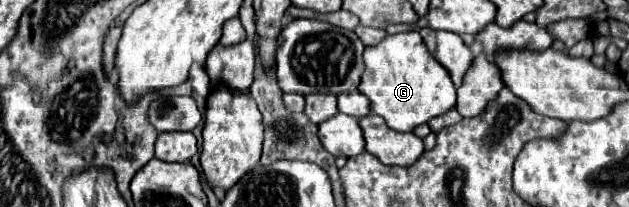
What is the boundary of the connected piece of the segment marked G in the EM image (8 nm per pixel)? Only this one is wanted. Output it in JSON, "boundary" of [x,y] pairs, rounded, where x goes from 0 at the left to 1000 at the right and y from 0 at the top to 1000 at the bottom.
{"boundary":[[[665,150],[614,169],[601,217],[582,227],[579,324],[569,440],[588,478],[588,536],[610,565],[626,633],[658,633],[661,604],[680,594],[725,507],[725,420],[712,343],[674,237]]]}

